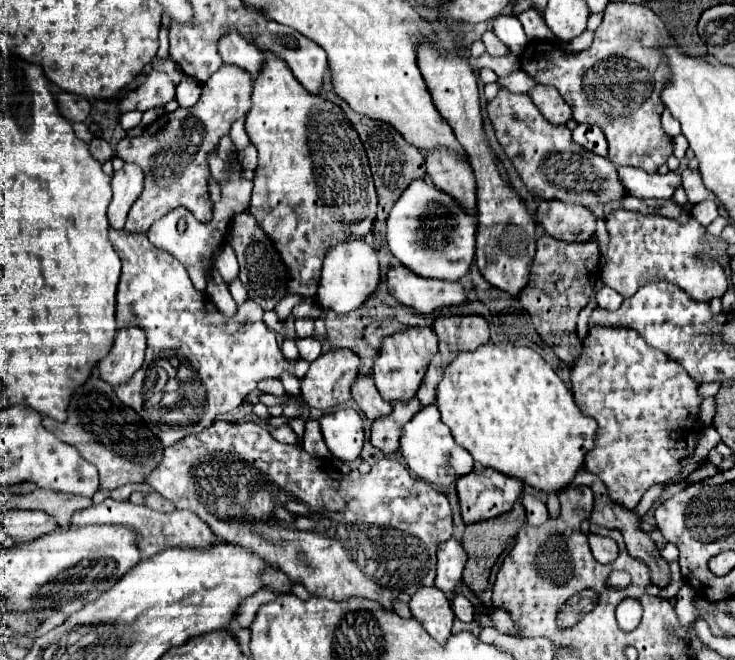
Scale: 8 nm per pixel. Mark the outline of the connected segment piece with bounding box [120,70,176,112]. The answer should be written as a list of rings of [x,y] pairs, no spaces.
[[[152,70],[148,80],[138,86],[136,90],[128,92],[122,102],[120,102],[120,112],[128,112],[128,110],[140,110],[146,112],[150,108],[156,106],[164,106],[166,102],[174,100],[174,84],[172,80],[158,70]]]

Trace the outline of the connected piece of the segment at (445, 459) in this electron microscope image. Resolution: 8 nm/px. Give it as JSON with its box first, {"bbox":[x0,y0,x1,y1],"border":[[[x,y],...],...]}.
{"bbox":[400,404,474,488],"border":[[[434,404],[420,408],[420,412],[402,426],[400,436],[400,452],[408,464],[408,468],[422,480],[436,484],[438,488],[448,488],[456,482],[458,476],[468,474],[474,468],[474,460],[462,446],[456,444],[448,426],[440,420],[440,412]]]}

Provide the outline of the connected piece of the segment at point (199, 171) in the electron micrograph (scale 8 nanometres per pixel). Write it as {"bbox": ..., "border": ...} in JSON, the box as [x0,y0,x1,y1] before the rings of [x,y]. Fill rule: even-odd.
{"bbox":[116,64,252,232],"border":[[[222,64],[216,74],[202,86],[202,96],[192,108],[178,108],[172,114],[162,114],[138,138],[122,138],[116,146],[116,156],[124,162],[136,162],[144,170],[144,190],[132,204],[124,230],[146,232],[156,220],[170,210],[184,206],[196,220],[212,218],[212,200],[208,196],[208,152],[218,148],[218,140],[230,132],[230,126],[250,110],[252,76],[238,66]]]}

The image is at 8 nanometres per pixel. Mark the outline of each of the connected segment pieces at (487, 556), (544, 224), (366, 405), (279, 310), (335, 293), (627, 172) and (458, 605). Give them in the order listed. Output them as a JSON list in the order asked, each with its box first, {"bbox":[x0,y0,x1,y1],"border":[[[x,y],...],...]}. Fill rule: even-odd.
[{"bbox":[462,500,526,592],"border":[[[518,500],[516,506],[510,512],[500,514],[500,516],[490,518],[490,520],[484,520],[484,522],[474,522],[474,524],[466,526],[466,532],[464,532],[464,538],[462,538],[462,546],[464,546],[466,554],[468,554],[468,562],[466,562],[462,578],[474,592],[484,592],[486,590],[492,566],[496,564],[498,556],[508,546],[508,542],[516,536],[516,532],[520,530],[520,526],[524,522],[526,522],[526,512],[524,512],[522,502]]]},{"bbox":[536,200,596,242],"border":[[[540,200],[536,220],[546,234],[564,242],[584,242],[594,236],[596,216],[584,206],[560,200]]]},{"bbox":[352,374,392,420],"border":[[[370,374],[356,378],[356,382],[352,384],[352,398],[358,402],[360,410],[370,420],[376,420],[378,416],[392,412],[392,404],[384,402],[384,398],[380,398],[380,392],[376,390],[374,378]]]},{"bbox":[274,294,305,321],"border":[[[288,294],[278,302],[274,311],[276,312],[278,318],[282,321],[286,321],[288,316],[291,314],[291,311],[294,306],[304,301],[305,298],[296,294]]]},{"bbox":[318,238,380,314],"border":[[[348,238],[344,242],[334,244],[328,248],[322,278],[318,286],[318,302],[322,308],[334,310],[336,314],[346,314],[364,304],[364,300],[376,290],[380,280],[380,268],[374,248],[364,238]]]},{"bbox":[618,166,682,200],"border":[[[620,166],[618,178],[626,190],[626,194],[646,200],[646,198],[670,198],[674,194],[674,188],[682,184],[680,174],[668,172],[668,174],[646,174],[640,168],[632,166]]]},{"bbox":[452,596,474,622],"border":[[[454,596],[454,600],[452,600],[452,610],[454,610],[454,614],[462,620],[462,622],[470,622],[472,618],[474,618],[474,606],[470,604],[470,600],[468,598],[464,598],[464,596]]]}]

